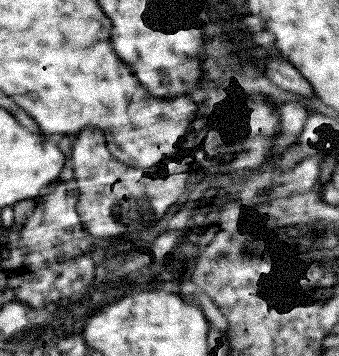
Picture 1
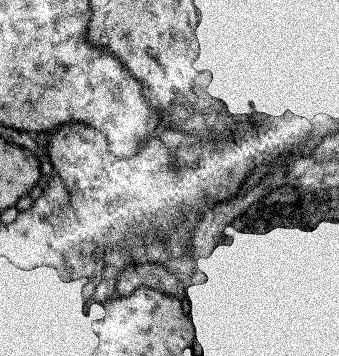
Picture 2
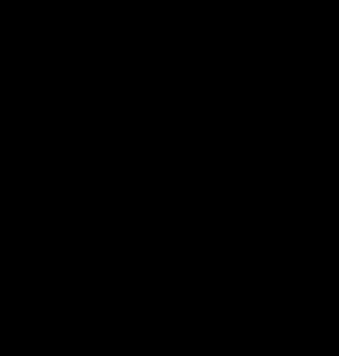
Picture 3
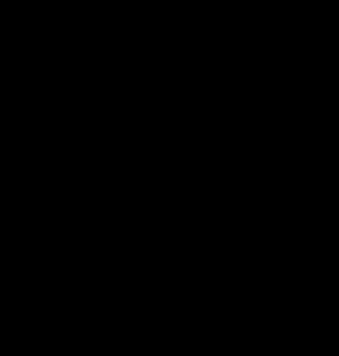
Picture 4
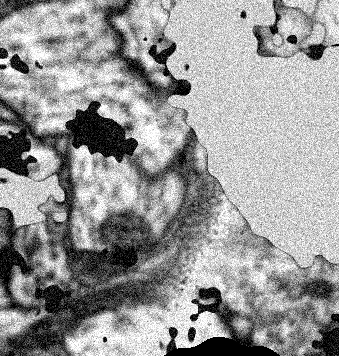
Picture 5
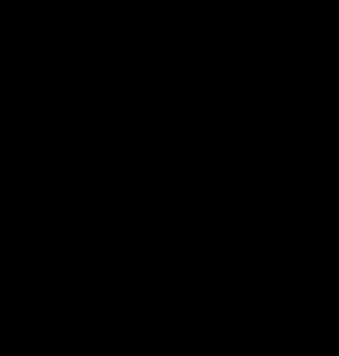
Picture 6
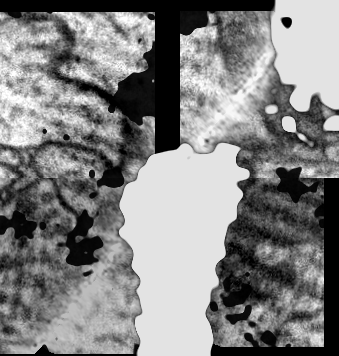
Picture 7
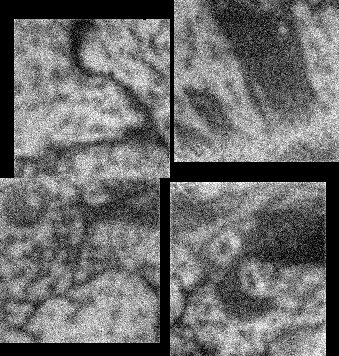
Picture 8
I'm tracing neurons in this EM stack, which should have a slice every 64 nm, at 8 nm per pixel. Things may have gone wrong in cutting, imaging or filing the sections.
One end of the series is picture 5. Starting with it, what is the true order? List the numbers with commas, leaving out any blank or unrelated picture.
5, 1, 2, 7, 8

